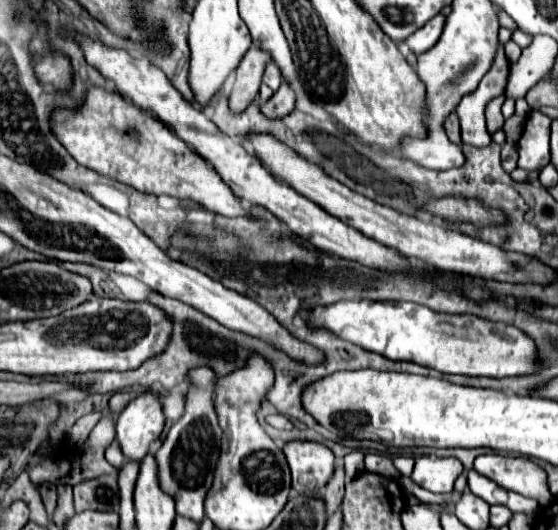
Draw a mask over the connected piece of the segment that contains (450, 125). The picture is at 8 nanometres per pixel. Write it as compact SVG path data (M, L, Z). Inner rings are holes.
M449 114L449 118L445 120L445 130L447 130L447 136L453 144L461 146L461 134L459 134L459 118L457 114Z

